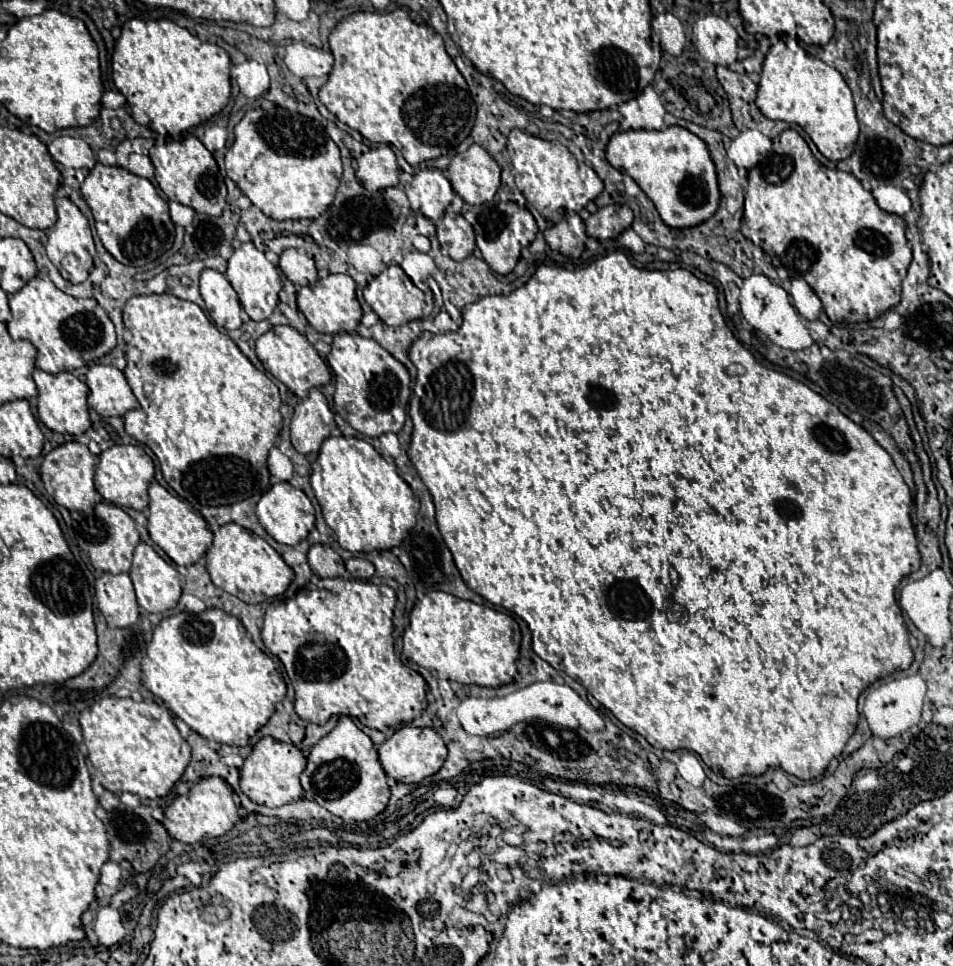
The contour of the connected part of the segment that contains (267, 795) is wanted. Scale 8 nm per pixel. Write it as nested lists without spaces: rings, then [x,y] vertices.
[[[263,737],[253,747],[251,755],[245,759],[245,765],[241,769],[241,791],[251,801],[267,807],[281,807],[285,803],[293,803],[303,797],[299,775],[305,769],[305,765],[307,759],[303,751],[299,751],[295,745],[275,741],[273,737]]]

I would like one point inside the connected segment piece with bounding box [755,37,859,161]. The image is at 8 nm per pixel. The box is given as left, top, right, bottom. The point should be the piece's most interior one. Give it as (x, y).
(795, 87)

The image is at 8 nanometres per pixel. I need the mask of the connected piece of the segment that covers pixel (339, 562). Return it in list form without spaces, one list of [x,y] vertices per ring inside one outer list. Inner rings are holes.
[[[311,545],[307,559],[319,577],[343,577],[347,573],[343,559],[329,545]]]

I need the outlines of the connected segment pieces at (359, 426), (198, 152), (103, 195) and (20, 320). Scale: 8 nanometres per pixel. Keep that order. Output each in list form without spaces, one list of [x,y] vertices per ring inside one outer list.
[[[337,333],[327,357],[335,373],[335,411],[361,435],[379,437],[383,433],[399,433],[405,425],[405,409],[411,395],[411,377],[403,363],[399,363],[377,341],[365,339],[357,333]]]
[[[185,137],[181,141],[171,141],[165,147],[151,147],[149,151],[151,163],[155,165],[155,179],[161,191],[169,201],[179,201],[183,205],[193,207],[197,213],[205,215],[221,215],[225,207],[227,189],[223,177],[219,175],[219,167],[213,155],[205,149],[205,145],[197,137]]]
[[[97,163],[85,177],[81,193],[93,213],[95,229],[103,247],[119,263],[143,267],[171,249],[175,239],[175,225],[169,217],[169,205],[163,197],[159,197],[149,179],[137,177],[117,165],[107,167]]]
[[[33,277],[21,291],[11,295],[13,319],[7,323],[13,339],[27,339],[37,347],[37,367],[55,375],[89,365],[115,347],[115,327],[95,299],[77,299],[57,289],[49,279]]]

